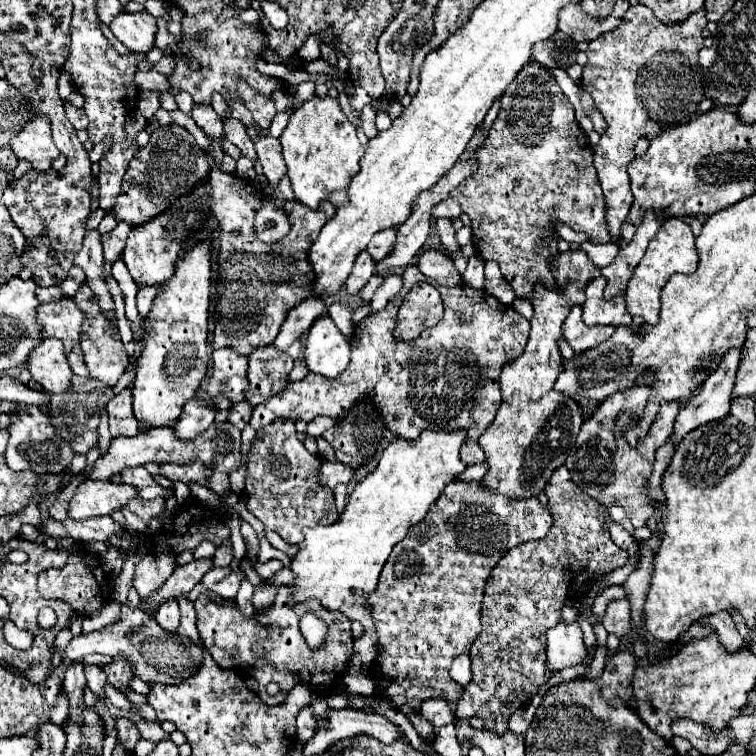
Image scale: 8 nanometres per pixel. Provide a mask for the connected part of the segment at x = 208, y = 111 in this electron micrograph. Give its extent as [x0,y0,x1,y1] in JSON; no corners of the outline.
[191,104,223,138]

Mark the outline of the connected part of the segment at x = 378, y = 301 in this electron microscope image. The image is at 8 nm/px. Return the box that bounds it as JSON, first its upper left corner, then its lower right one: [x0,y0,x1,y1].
[371,274,403,312]

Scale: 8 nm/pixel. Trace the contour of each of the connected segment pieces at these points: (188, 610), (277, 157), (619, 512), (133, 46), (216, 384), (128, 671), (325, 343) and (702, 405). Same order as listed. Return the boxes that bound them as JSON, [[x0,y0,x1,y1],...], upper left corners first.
[[177,594,201,644],[253,136,287,184],[609,506,633,534],[111,12,157,52],[207,348,249,404],[103,656,135,694],[305,316,349,378],[671,348,741,446]]

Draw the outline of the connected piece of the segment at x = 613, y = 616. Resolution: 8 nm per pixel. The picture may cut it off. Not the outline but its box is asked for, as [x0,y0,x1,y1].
[603,600,631,636]

